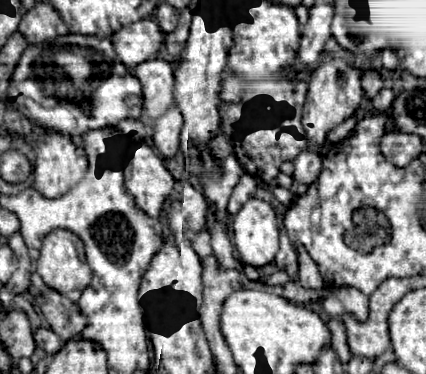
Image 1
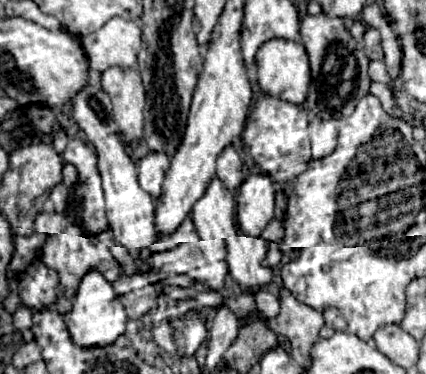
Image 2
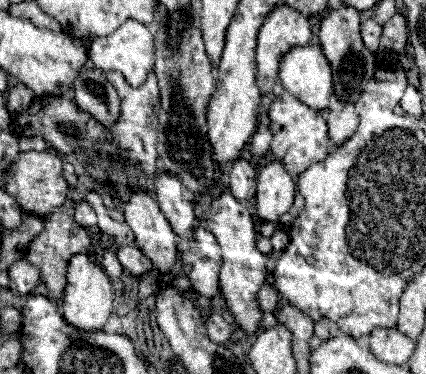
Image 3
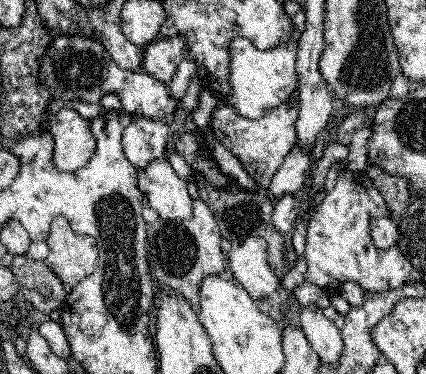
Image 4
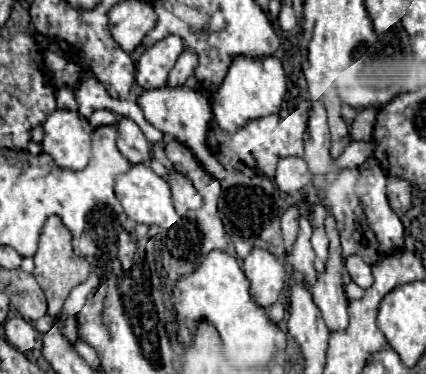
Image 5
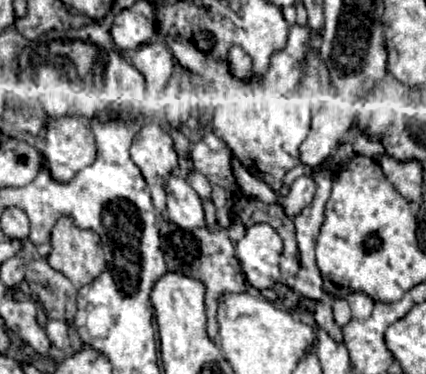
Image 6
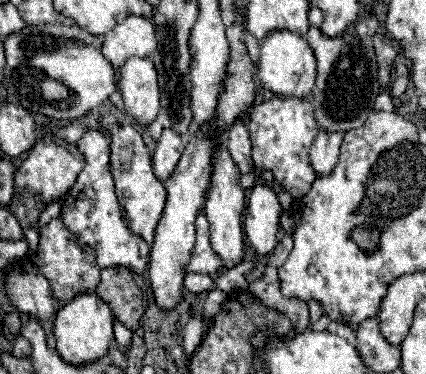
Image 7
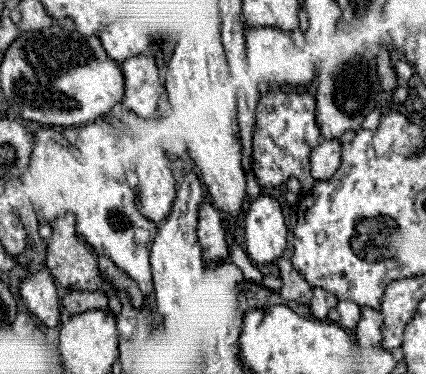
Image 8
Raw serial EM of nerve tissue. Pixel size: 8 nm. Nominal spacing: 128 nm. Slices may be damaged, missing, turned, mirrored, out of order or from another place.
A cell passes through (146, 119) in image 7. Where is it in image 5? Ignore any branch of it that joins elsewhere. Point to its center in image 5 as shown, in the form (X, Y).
(154, 66)

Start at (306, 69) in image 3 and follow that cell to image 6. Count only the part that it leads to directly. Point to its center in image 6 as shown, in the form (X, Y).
(258, 26)

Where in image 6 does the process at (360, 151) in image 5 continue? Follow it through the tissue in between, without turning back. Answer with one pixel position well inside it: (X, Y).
(380, 124)

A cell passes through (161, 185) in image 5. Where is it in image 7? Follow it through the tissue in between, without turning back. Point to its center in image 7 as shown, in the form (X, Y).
(204, 260)

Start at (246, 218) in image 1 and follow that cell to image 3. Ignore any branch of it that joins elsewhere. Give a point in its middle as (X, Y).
(276, 188)

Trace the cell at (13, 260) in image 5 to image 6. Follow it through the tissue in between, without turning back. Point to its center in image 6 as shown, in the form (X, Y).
(16, 224)

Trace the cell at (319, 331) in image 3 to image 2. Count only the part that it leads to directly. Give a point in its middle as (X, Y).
(333, 318)

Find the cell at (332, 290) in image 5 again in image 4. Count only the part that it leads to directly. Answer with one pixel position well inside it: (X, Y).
(324, 337)

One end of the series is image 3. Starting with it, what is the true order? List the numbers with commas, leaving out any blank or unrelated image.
3, 2, 7, 8, 1, 6, 4, 5

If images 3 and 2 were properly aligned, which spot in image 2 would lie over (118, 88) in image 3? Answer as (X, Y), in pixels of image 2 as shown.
(106, 88)

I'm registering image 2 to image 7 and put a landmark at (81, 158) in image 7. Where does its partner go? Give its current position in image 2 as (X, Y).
(69, 158)

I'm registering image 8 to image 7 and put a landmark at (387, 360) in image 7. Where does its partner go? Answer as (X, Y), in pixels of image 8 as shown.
(395, 357)

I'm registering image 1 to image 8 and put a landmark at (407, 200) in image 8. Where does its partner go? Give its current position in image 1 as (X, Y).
(400, 192)

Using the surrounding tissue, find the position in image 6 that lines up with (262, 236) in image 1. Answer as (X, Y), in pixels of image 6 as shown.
(268, 247)

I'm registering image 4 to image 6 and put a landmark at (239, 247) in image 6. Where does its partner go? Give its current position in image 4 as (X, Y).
(232, 247)

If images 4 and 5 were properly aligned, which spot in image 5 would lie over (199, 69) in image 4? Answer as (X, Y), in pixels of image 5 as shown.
(188, 79)

